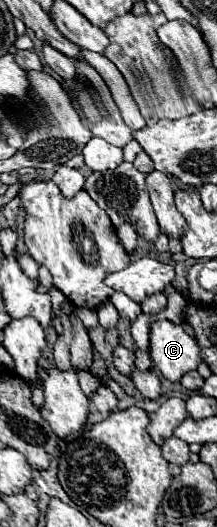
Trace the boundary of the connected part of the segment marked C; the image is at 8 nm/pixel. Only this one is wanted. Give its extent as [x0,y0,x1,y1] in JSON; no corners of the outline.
[149,320,201,382]

